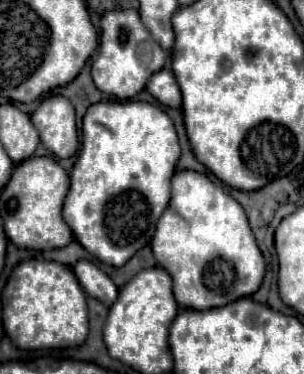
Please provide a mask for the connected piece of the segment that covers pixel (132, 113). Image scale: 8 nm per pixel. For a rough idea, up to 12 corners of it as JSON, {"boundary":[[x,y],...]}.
{"boundary":[[100,101],[64,221],[122,267],[154,235],[180,157],[172,119]]}

